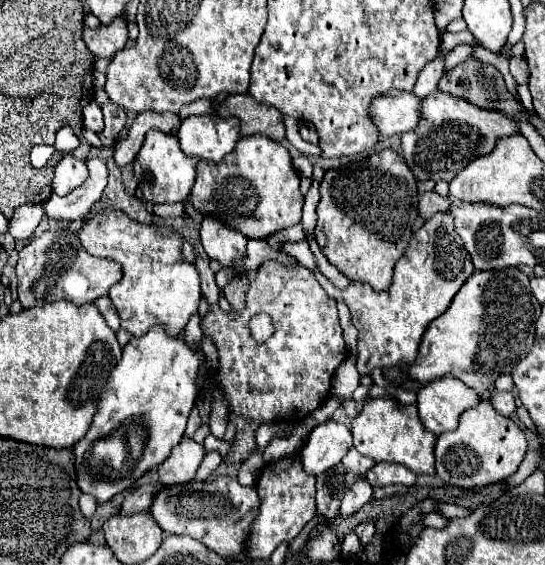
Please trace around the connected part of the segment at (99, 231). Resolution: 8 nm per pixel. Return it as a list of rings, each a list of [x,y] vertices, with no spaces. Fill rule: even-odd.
[[[106,209],[86,219],[80,229],[80,239],[86,251],[118,261],[124,269],[122,281],[110,287],[110,301],[118,311],[124,331],[134,337],[148,333],[154,325],[162,325],[170,337],[184,331],[190,315],[198,309],[202,291],[194,263],[186,263],[180,255],[182,235],[172,229],[142,225],[118,209]]]

